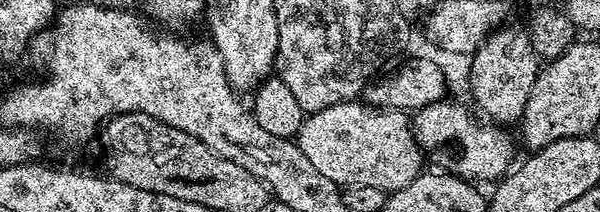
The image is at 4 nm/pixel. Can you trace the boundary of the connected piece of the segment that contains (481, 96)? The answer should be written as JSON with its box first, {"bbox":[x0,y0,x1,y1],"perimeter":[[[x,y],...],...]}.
{"bbox":[468,23,542,127],"perimeter":[[[513,23],[505,24],[489,33],[488,38],[471,54],[472,66],[468,69],[468,85],[472,88],[472,97],[476,105],[485,113],[487,120],[508,127],[511,121],[519,122],[530,96],[530,89],[534,86],[537,74],[542,68],[536,52],[532,50],[532,34],[527,28],[519,29]]]}

